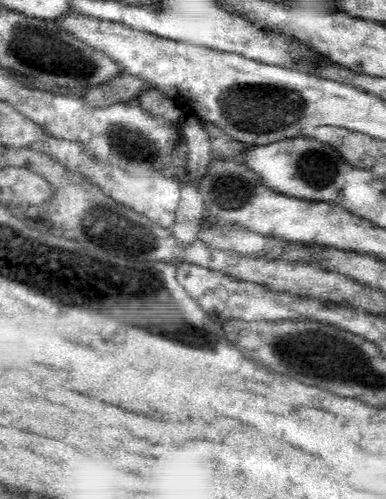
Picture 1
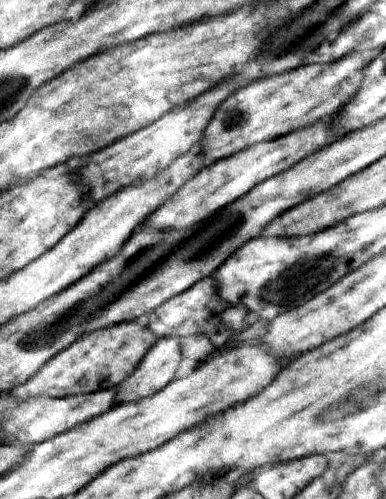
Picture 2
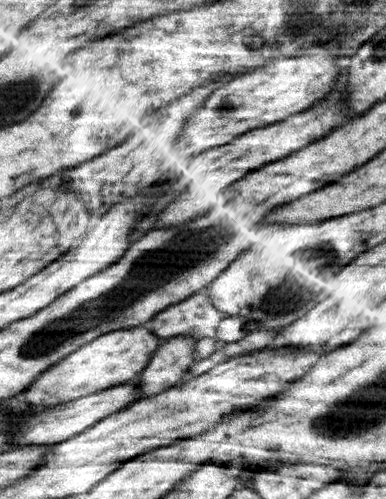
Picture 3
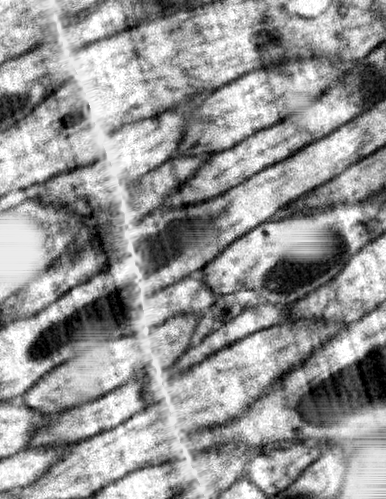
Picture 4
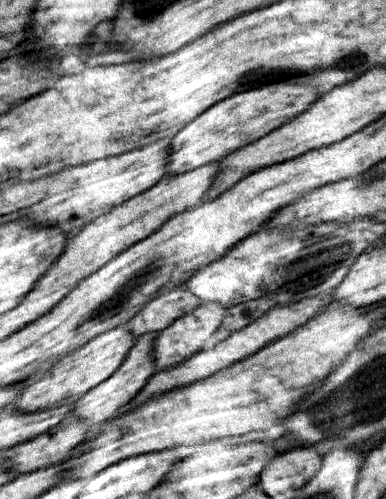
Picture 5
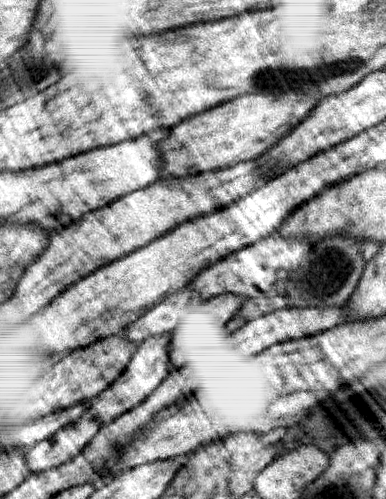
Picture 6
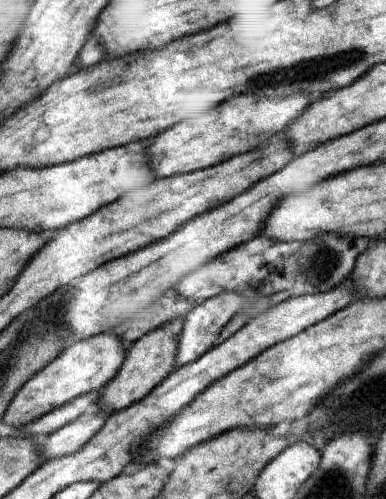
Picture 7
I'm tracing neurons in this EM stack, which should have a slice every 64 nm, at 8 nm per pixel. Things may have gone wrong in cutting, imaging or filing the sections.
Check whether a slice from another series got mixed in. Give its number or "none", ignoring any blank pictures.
1

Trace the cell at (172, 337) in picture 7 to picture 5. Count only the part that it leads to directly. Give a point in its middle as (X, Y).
(113, 394)

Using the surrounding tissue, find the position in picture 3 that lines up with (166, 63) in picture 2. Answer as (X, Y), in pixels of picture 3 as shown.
(157, 54)

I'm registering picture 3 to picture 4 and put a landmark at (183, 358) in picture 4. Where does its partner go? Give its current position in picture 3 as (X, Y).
(191, 370)

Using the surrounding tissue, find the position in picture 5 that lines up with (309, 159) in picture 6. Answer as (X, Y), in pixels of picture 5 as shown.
(300, 153)

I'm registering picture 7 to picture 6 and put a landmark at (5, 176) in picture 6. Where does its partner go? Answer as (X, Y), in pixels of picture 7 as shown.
(20, 176)

